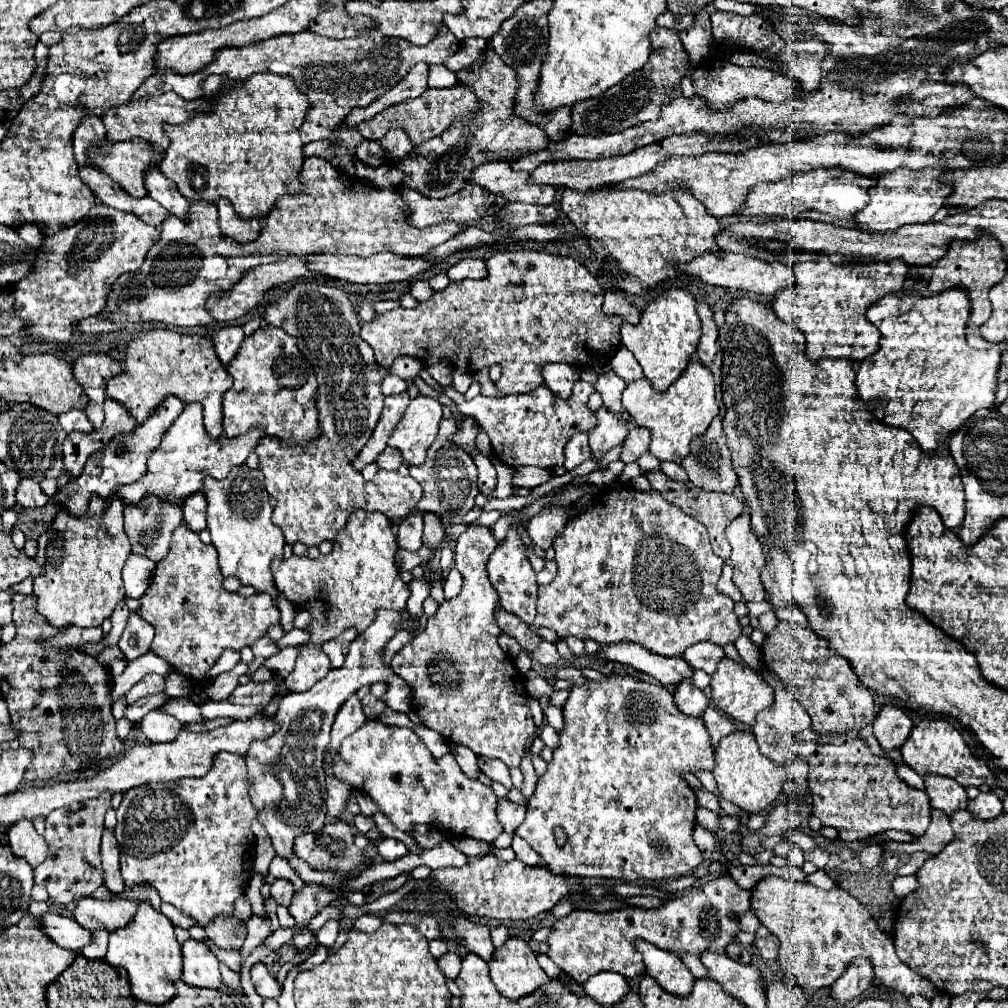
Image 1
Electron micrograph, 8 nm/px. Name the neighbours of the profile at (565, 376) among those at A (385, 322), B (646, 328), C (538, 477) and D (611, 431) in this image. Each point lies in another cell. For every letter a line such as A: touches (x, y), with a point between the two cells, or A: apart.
A: touches (556, 363)
B: apart
C: apart
D: apart

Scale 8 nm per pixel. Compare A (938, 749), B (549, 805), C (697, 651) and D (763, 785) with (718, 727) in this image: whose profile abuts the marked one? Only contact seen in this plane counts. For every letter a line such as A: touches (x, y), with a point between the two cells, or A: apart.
A: apart
B: touches (708, 734)
C: apart
D: touches (722, 738)

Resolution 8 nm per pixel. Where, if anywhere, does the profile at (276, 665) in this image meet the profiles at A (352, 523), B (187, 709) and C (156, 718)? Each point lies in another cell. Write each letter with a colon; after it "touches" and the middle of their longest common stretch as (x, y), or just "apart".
A: touches (294, 663)
B: apart
C: apart

